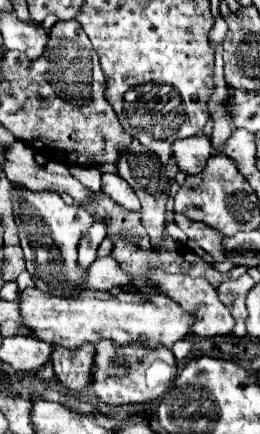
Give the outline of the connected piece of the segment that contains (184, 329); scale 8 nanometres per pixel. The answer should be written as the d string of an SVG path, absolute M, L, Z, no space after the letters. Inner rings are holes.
M25 289L17 297L21 325L31 331L31 337L55 343L67 349L77 349L83 343L99 343L101 339L115 341L117 345L139 343L143 347L173 347L173 343L187 339L195 321L193 313L187 313L179 303L165 295L153 295L151 299L139 293L105 293L75 289L71 297L55 297L39 289Z

